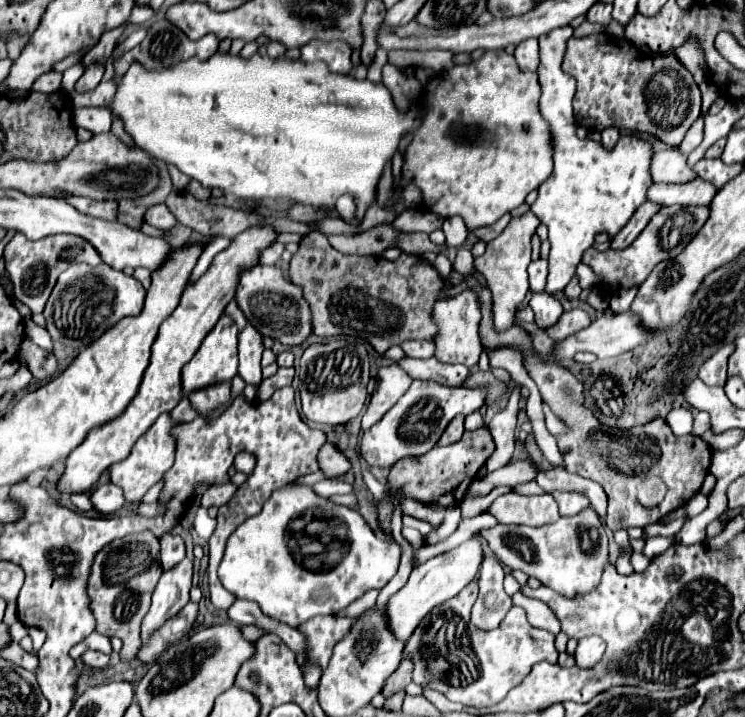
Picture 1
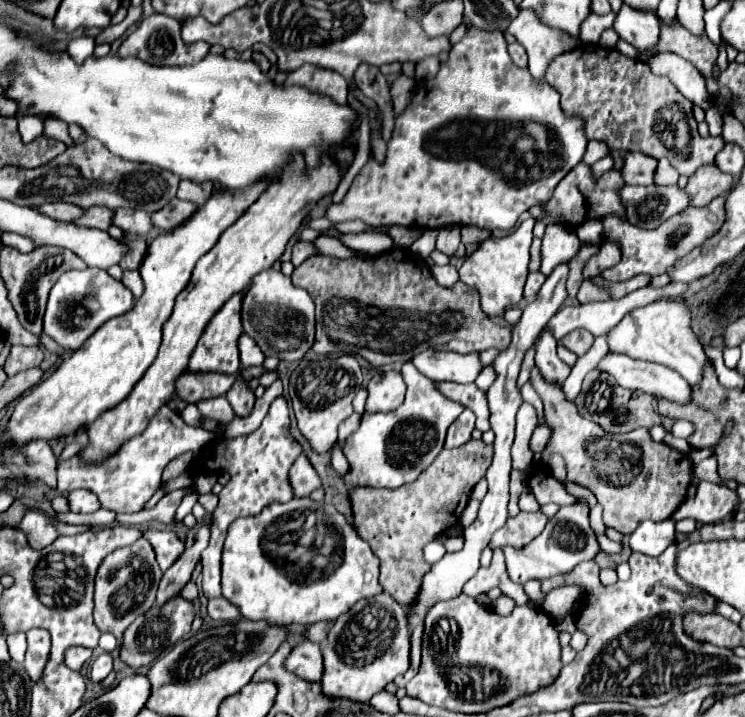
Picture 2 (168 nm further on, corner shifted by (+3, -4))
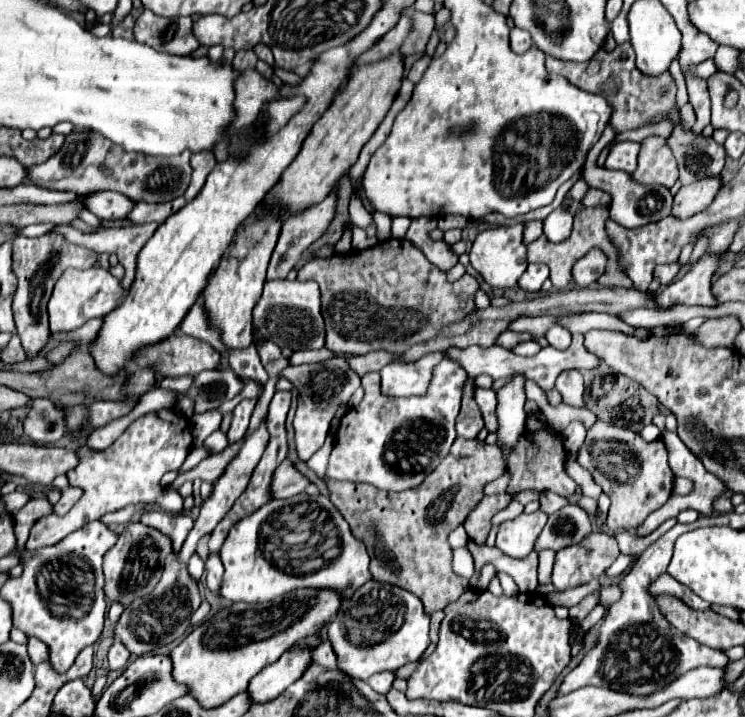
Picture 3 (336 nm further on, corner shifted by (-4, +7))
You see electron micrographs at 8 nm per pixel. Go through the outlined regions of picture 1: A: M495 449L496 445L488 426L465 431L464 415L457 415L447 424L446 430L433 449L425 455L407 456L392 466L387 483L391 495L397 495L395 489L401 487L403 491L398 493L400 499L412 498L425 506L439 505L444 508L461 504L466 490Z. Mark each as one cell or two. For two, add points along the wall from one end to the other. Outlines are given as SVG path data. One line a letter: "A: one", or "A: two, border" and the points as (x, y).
A: two, border (465, 431), (457, 441), (446, 445), (438, 444)

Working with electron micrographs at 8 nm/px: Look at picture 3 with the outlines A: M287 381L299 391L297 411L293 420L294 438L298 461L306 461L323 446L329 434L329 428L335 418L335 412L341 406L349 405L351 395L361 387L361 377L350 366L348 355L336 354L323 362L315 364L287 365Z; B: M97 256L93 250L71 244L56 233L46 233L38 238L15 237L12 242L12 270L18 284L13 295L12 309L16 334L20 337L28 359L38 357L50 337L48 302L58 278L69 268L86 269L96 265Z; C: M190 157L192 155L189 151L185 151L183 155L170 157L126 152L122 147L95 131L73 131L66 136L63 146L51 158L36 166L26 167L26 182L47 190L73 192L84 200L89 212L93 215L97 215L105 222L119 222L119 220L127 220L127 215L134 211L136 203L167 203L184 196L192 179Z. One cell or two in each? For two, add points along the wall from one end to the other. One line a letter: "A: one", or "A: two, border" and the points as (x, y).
A: one
B: one
C: two, border (81, 197), (92, 194), (95, 191), (111, 190), (119, 191), (135, 203)

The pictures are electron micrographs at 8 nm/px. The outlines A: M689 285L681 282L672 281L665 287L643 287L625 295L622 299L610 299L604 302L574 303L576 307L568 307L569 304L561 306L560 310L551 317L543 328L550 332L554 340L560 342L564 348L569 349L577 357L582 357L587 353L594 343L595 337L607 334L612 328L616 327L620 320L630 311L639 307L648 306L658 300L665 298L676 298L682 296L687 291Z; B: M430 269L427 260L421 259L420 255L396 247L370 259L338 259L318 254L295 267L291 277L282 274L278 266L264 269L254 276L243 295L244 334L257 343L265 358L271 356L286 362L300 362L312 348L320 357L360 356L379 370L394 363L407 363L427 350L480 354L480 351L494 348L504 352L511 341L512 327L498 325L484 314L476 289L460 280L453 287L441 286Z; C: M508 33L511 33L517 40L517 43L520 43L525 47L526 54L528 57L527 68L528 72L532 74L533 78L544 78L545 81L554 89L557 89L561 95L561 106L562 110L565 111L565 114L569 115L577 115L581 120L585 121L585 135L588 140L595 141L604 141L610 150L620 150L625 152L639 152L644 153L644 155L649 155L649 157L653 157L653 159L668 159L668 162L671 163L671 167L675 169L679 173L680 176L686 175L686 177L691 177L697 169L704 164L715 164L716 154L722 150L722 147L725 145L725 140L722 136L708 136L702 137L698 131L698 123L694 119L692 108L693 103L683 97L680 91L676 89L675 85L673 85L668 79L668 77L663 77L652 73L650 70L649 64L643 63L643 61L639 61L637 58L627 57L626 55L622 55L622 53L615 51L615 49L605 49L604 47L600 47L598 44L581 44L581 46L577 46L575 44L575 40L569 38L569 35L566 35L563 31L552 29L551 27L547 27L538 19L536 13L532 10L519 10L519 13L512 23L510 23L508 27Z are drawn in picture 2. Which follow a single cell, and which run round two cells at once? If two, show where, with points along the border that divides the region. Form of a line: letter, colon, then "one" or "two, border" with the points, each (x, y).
A: two, border (595, 336), (588, 330), (576, 329), (571, 330), (558, 341)
B: two, border (291, 277), (291, 282), (303, 288), (312, 299), (314, 305), (314, 339), (312, 347)
C: two, border (576, 45), (566, 52), (559, 54), (547, 66), (543, 77)

